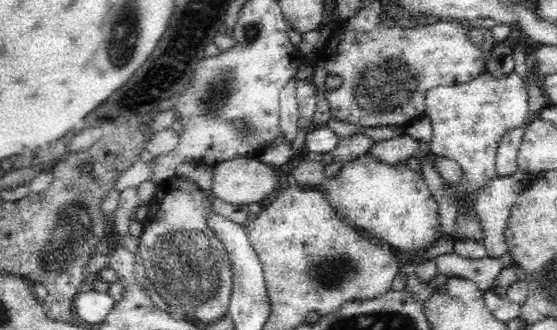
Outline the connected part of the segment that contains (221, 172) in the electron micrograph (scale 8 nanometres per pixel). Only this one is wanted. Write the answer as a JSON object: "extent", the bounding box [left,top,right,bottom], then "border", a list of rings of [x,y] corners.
{"extent":[212,156,278,204],"border":[[[238,156],[214,166],[212,194],[228,204],[252,204],[278,192],[278,174],[256,156]]]}

